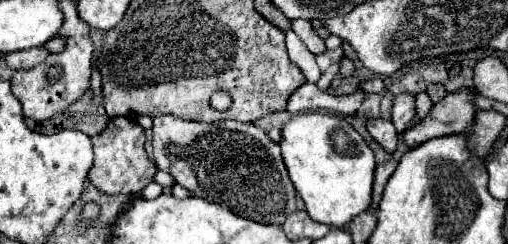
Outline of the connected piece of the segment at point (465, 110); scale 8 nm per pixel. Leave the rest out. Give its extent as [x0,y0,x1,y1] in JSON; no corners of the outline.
[403,90,477,148]

